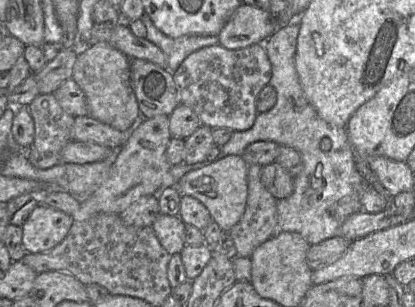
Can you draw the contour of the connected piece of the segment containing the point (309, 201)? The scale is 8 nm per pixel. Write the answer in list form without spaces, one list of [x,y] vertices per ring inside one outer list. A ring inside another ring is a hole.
[[[299,18],[290,24],[280,25],[263,43],[272,68],[269,85],[275,89],[277,101],[268,112],[257,114],[251,128],[244,131],[234,131],[229,141],[220,147],[220,157],[242,155],[248,145],[257,141],[272,141],[298,151],[302,158],[303,168],[294,177],[292,194],[277,201],[278,223],[274,230],[274,236],[282,232],[297,232],[310,245],[313,245],[338,236],[344,221],[350,215],[363,211],[360,198],[368,184],[356,168],[355,152],[350,143],[346,127],[340,127],[322,119],[304,95],[295,65],[298,33]],[[325,137],[332,142],[332,147],[328,151],[323,151],[320,146],[321,140]]]

